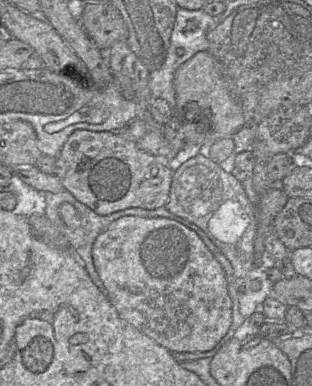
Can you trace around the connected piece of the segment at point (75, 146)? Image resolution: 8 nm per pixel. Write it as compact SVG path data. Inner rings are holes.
M75 130L56 158L55 175L78 201L99 215L127 208L156 209L169 200L174 171L165 159L141 150L137 141L111 131Z

